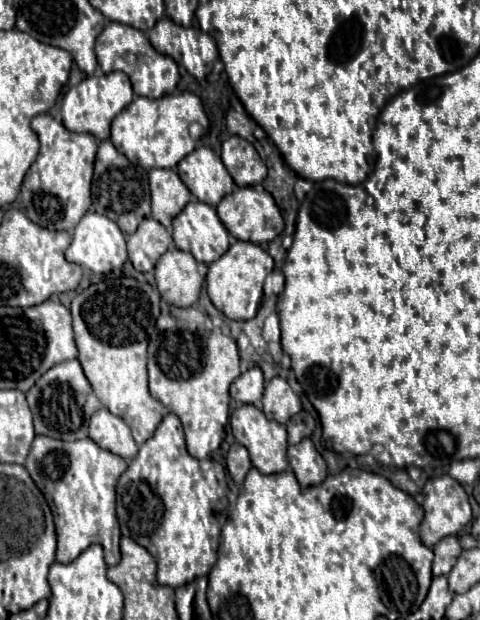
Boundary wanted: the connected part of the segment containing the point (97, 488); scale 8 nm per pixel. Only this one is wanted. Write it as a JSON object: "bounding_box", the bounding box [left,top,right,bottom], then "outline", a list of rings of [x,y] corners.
{"bounding_box":[26,435,128,565],"outline":[[[38,435],[26,457],[26,469],[46,495],[52,497],[56,515],[56,535],[58,549],[56,561],[74,561],[88,545],[100,543],[104,547],[106,565],[116,565],[120,561],[118,551],[118,519],[116,519],[116,481],[128,467],[128,463],[98,447],[92,439],[82,441],[60,441],[52,437]]]}

